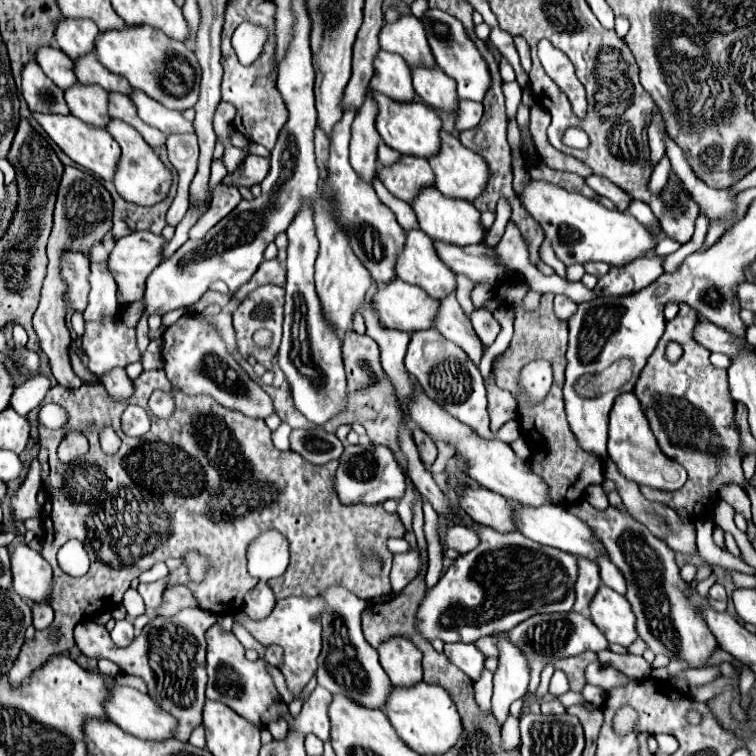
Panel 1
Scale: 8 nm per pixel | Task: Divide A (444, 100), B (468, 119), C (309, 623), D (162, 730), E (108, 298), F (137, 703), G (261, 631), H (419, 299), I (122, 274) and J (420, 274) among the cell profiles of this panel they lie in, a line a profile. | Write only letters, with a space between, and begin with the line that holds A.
A
B
C G
D F
E
H
I
J

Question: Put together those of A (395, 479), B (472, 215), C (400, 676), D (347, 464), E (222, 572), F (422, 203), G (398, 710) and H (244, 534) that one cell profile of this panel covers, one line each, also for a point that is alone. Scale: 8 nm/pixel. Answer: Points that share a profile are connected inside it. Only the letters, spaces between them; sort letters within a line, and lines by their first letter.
A D
B F
C
E H
G

